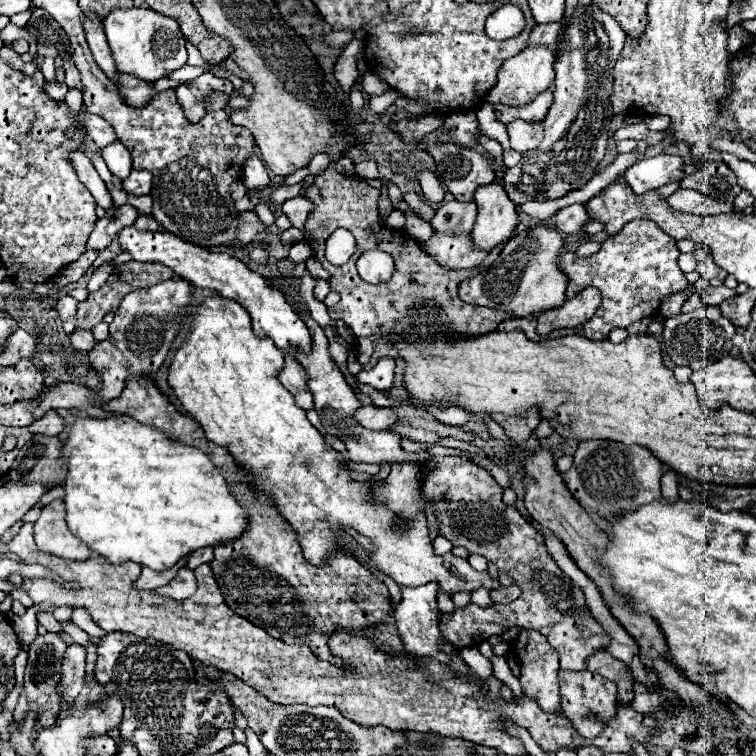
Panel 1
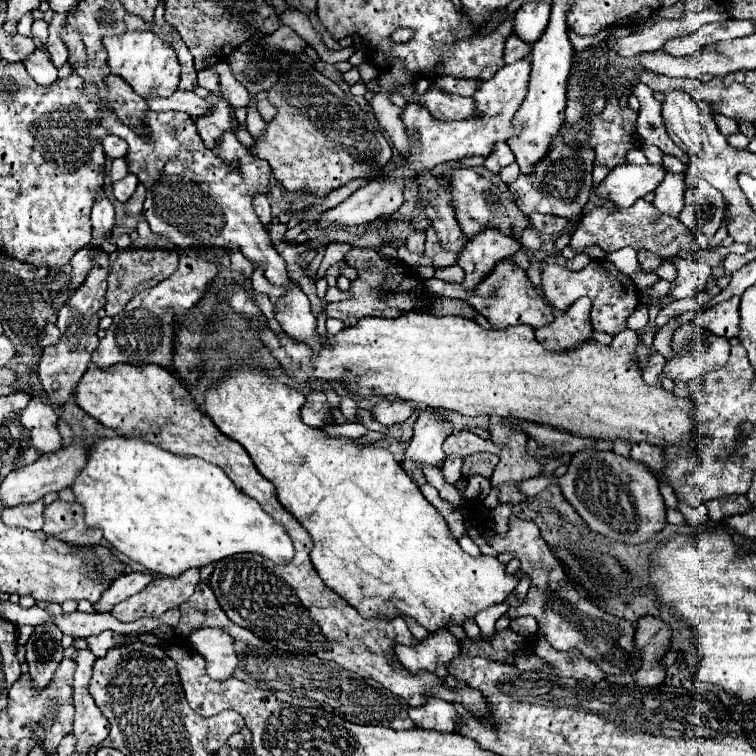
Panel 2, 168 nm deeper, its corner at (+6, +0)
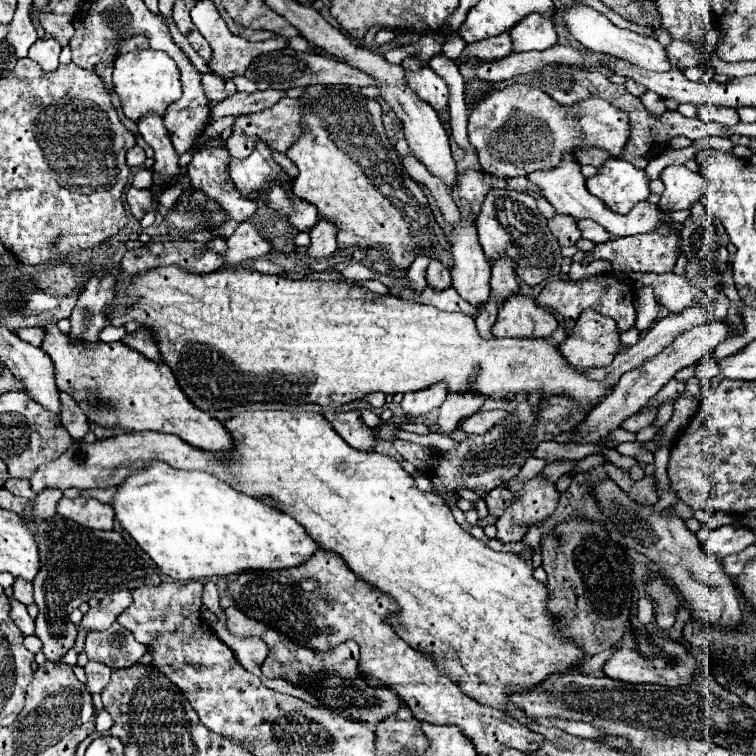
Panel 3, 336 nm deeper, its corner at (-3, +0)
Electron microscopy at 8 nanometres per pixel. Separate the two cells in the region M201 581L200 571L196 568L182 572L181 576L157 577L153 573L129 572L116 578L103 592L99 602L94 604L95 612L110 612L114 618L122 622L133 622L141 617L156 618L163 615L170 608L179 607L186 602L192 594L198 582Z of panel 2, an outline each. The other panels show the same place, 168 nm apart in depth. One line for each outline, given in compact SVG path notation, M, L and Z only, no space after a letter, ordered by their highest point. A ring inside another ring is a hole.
M196 568L182 572L181 576L157 577L142 591L116 604L110 614L122 622L159 617L186 602L194 594L199 581L200 571Z
M136 571L124 573L124 575L116 578L116 580L112 582L108 590L103 592L99 602L94 604L95 612L112 611L112 608L114 608L116 604L142 591L153 579L155 579L153 573L145 574L144 572Z

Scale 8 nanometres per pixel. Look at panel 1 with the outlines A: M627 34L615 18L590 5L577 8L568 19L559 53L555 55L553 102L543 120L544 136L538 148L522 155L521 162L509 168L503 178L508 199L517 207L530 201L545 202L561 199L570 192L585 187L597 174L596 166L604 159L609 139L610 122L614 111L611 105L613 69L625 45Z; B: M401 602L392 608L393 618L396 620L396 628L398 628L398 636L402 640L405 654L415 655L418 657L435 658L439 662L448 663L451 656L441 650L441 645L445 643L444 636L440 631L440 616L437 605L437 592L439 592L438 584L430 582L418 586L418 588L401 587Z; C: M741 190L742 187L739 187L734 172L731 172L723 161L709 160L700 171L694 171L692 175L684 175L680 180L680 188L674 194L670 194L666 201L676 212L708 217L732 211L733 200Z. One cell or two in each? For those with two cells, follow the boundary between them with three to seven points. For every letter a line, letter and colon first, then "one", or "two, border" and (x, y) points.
A: one
B: one
C: two, border (680, 188), (691, 188), (699, 191), (704, 196), (709, 196), (719, 201), (732, 202)

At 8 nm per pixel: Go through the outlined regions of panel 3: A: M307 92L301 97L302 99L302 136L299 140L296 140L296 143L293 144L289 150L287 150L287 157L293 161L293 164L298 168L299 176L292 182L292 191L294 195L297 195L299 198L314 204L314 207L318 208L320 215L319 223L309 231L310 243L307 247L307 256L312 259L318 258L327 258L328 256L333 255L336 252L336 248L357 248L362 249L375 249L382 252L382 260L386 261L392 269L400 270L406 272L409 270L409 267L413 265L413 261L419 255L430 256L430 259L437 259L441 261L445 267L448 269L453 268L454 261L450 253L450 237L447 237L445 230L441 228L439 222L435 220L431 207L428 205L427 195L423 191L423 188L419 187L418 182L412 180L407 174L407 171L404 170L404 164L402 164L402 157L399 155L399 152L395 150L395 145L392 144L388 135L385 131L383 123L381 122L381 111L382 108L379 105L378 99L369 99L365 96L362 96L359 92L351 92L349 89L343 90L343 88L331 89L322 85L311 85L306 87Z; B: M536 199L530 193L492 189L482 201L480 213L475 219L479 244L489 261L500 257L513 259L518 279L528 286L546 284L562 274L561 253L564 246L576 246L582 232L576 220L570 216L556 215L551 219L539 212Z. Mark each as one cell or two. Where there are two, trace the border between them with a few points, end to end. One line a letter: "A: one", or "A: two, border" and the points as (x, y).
A: two, border (320, 219), (328, 219), (335, 227), (337, 231), (335, 233), (335, 245), (337, 247)
B: two, border (548, 220), (548, 228), (561, 247)

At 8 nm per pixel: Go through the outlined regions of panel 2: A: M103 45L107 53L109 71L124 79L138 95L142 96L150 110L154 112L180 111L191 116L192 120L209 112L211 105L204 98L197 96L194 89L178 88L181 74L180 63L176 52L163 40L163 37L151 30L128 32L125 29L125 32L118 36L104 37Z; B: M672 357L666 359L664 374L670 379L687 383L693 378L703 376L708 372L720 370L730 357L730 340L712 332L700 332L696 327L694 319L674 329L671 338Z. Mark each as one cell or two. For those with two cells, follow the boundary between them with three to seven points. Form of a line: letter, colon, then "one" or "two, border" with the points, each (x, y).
A: two, border (178, 88), (166, 96), (153, 94), (144, 98)
B: one

